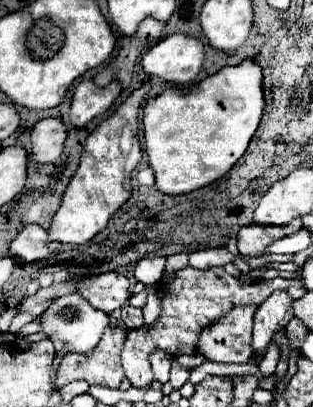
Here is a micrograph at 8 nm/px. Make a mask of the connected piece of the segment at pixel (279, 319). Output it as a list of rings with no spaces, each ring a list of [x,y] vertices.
[[[278,290],[258,306],[254,316],[254,354],[264,354],[272,334],[282,328],[282,322],[290,322],[294,318],[292,302],[294,298],[284,290]]]

